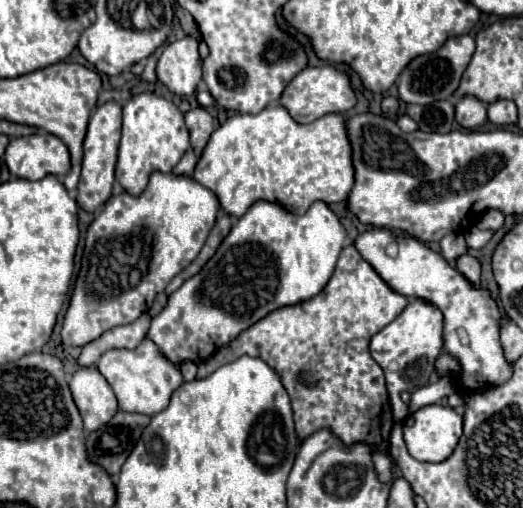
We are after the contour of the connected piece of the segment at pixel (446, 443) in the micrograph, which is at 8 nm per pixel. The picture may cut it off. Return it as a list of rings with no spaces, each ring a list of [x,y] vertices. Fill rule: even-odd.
[[[430,404],[412,412],[404,420],[404,442],[412,458],[422,462],[442,462],[456,448],[458,438],[462,436],[462,416],[456,414],[450,406]]]

